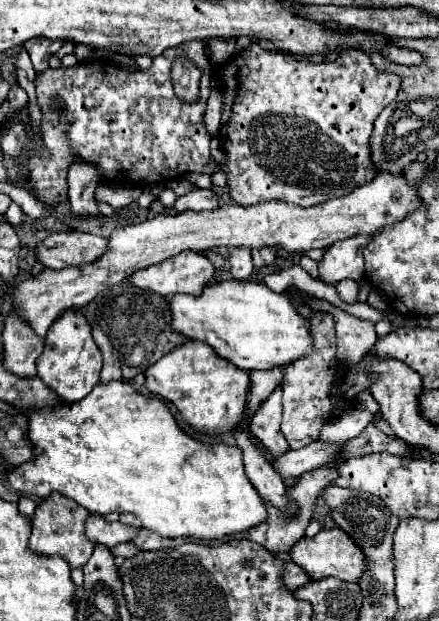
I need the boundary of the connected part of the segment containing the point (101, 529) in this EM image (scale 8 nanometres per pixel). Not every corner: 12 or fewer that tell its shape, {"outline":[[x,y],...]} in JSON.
{"outline":[[90,515],[86,535],[106,547],[132,541],[138,527]]}

